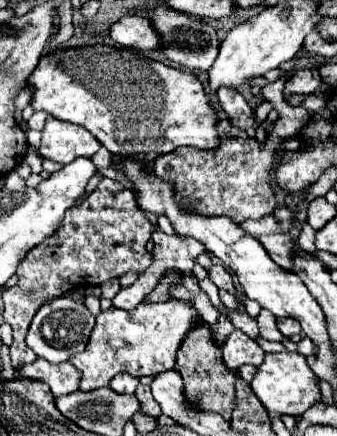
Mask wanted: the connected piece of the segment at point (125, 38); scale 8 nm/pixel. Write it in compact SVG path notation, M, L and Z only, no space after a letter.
M126 16L120 22L112 24L110 28L112 40L126 48L134 48L138 52L150 52L158 50L162 42L158 42L158 34L154 34L154 26L150 26L150 20L140 16Z

